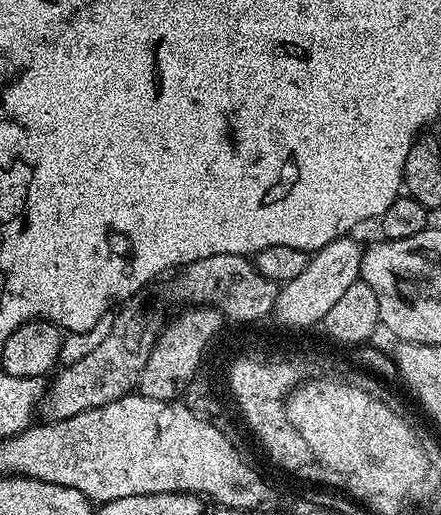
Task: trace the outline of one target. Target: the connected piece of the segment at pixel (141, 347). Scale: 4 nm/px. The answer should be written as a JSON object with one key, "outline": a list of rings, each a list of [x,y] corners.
{"outline":[[[139,300],[128,301],[114,311],[115,319],[109,336],[105,336],[105,340],[101,340],[101,344],[97,344],[89,356],[81,356],[81,360],[62,367],[64,370],[55,378],[55,387],[52,390],[50,387],[41,406],[41,414],[46,421],[56,422],[77,416],[86,410],[123,398],[138,387],[139,377],[149,360],[149,352],[153,352],[155,342],[159,339],[165,318],[153,307],[142,306],[135,301]]]}

